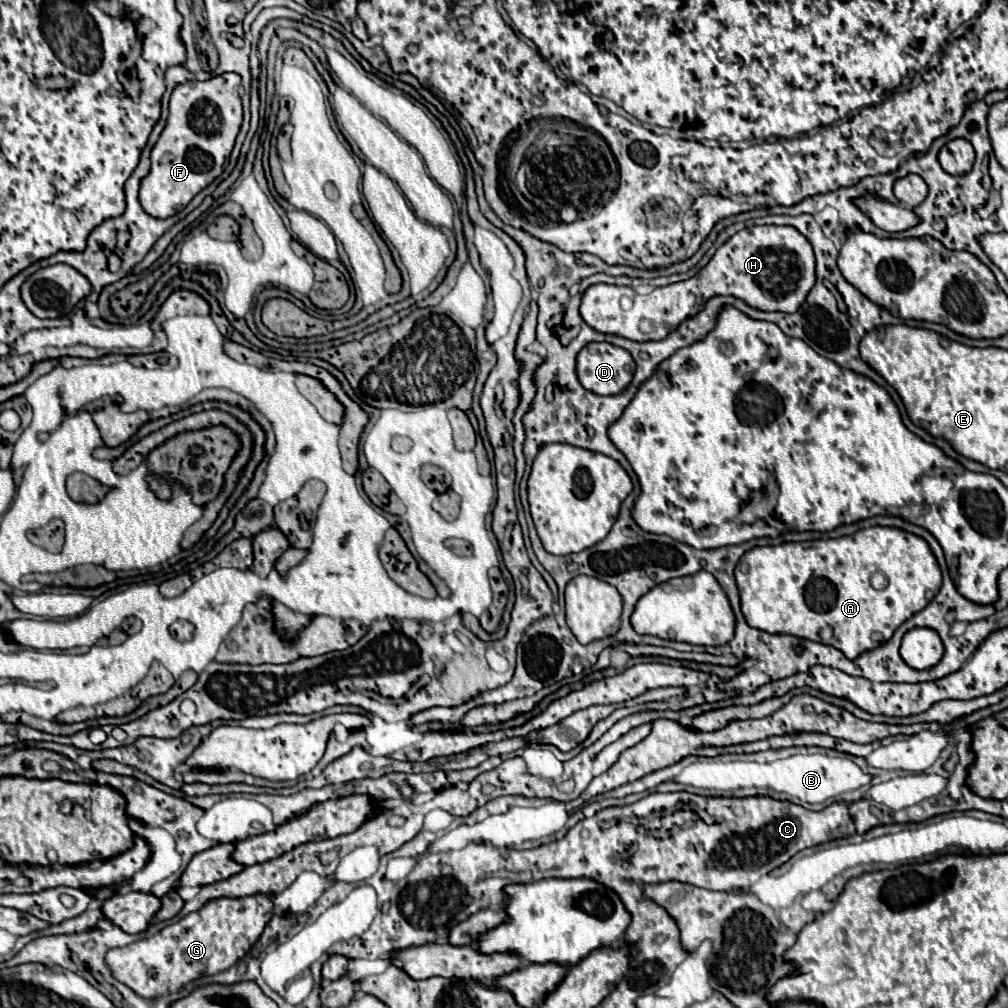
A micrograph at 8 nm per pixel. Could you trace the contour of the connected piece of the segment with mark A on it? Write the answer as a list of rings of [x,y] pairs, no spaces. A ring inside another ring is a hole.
[[[875,525],[837,539],[817,539],[801,545],[781,543],[775,547],[755,547],[739,559],[735,567],[735,581],[741,597],[741,611],[751,627],[767,633],[785,633],[833,645],[835,649],[843,651],[847,659],[855,659],[863,651],[875,649],[891,639],[895,629],[905,619],[913,617],[929,603],[925,591],[939,591],[941,571],[925,539],[897,527]],[[877,571],[885,573],[889,581],[881,591],[873,589],[869,581]]]

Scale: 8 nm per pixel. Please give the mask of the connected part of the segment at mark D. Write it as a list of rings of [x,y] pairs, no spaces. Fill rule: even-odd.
[[[589,343],[579,351],[575,371],[587,391],[615,395],[631,383],[635,361],[629,351],[611,343]]]

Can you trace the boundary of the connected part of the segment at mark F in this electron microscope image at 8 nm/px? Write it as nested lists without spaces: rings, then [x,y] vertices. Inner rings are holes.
[[[221,73],[207,81],[185,81],[173,89],[169,101],[167,125],[159,141],[151,149],[151,171],[149,175],[145,175],[145,179],[141,179],[139,201],[149,215],[165,219],[179,213],[201,189],[205,189],[209,183],[213,183],[213,179],[221,175],[225,163],[229,161],[229,153],[233,149],[243,119],[239,87],[241,87],[241,77],[237,73]]]

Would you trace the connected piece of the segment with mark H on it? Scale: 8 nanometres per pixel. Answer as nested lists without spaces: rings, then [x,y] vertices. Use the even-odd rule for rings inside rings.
[[[753,225],[751,229],[741,229],[733,237],[729,237],[711,257],[711,261],[691,279],[671,283],[665,287],[655,287],[647,295],[639,295],[633,287],[625,285],[607,285],[607,283],[595,283],[583,291],[581,299],[581,317],[587,325],[601,333],[613,333],[621,335],[633,341],[659,341],[665,339],[667,333],[677,329],[681,321],[695,315],[705,307],[705,301],[713,295],[733,295],[743,299],[747,305],[761,309],[761,311],[781,311],[781,313],[795,313],[799,305],[805,301],[807,293],[815,285],[815,255],[811,243],[789,225]],[[647,319],[651,321],[651,333],[641,333],[639,323]]]

